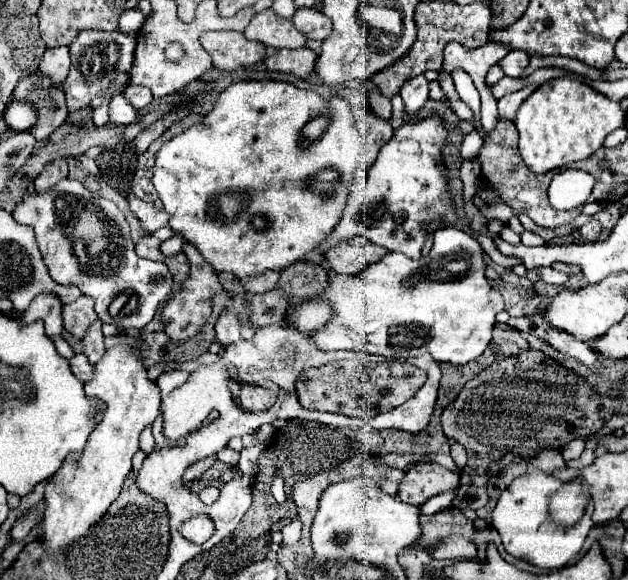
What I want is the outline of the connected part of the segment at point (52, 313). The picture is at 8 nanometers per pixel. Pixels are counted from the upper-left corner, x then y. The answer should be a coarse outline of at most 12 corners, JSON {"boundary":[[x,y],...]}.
{"boundary":[[54,293],[38,295],[18,317],[22,325],[42,319],[48,337],[64,329],[62,301]]}

